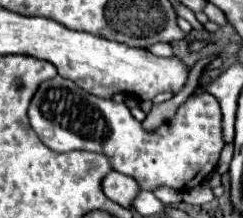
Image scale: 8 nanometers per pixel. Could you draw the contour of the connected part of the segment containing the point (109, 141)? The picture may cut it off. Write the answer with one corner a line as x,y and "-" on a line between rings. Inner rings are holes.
56,75
38,87
32,97
28,117
36,135
52,151
68,153
82,149
102,153
110,159
114,171
136,179
142,191
154,191
160,185
186,191
202,185
216,169
224,147
220,103
208,93
190,95
172,119
154,131
146,131
142,123
130,115
130,109
124,103
94,97
74,85
74,81

